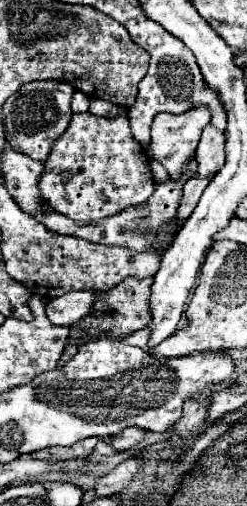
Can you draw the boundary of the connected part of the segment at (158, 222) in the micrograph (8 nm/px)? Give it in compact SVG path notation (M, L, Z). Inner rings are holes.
M191 158L191 162L187 164L187 174L183 174L183 178L179 180L167 180L161 184L155 184L155 192L153 196L145 202L145 204L139 204L139 206L133 206L133 208L127 208L111 218L103 218L103 222L99 224L81 224L81 222L75 222L63 214L47 214L47 218L37 218L37 222L41 222L45 228L49 228L51 232L57 232L57 234L65 234L65 236L77 236L77 238L83 238L83 240L89 240L89 242L95 242L95 244L113 244L113 246L125 246L125 248L131 248L135 252L161 252L161 250L155 250L153 248L153 238L155 238L155 232L163 226L163 224L169 224L175 220L177 216L177 208L181 204L181 196L183 196L183 184L197 174L197 166L195 166L195 158Z

